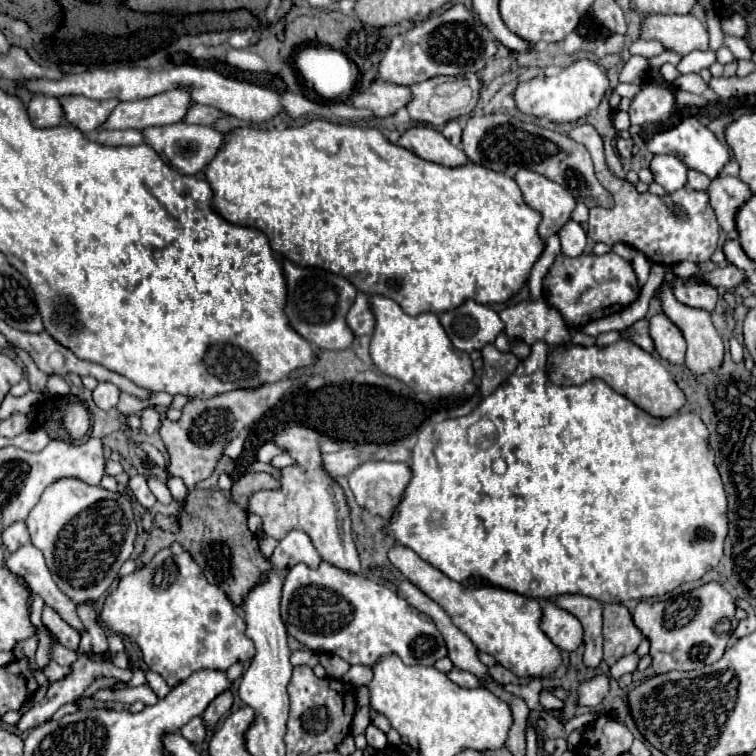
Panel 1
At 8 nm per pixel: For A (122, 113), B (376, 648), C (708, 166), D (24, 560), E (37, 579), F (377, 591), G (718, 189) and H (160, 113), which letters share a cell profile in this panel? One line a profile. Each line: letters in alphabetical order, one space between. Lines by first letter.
A H
B F
C
D E
G

